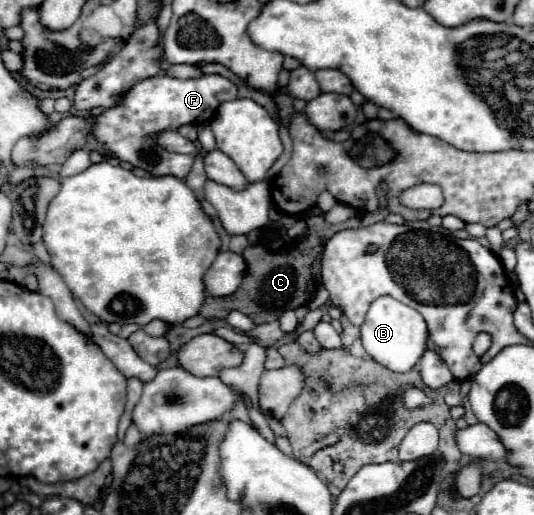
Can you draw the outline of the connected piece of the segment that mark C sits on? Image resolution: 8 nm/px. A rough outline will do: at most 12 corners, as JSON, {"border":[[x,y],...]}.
{"border":[[309,217],[299,249],[247,247],[247,275],[231,297],[207,297],[205,319],[233,309],[255,325],[307,305],[323,217]]}

